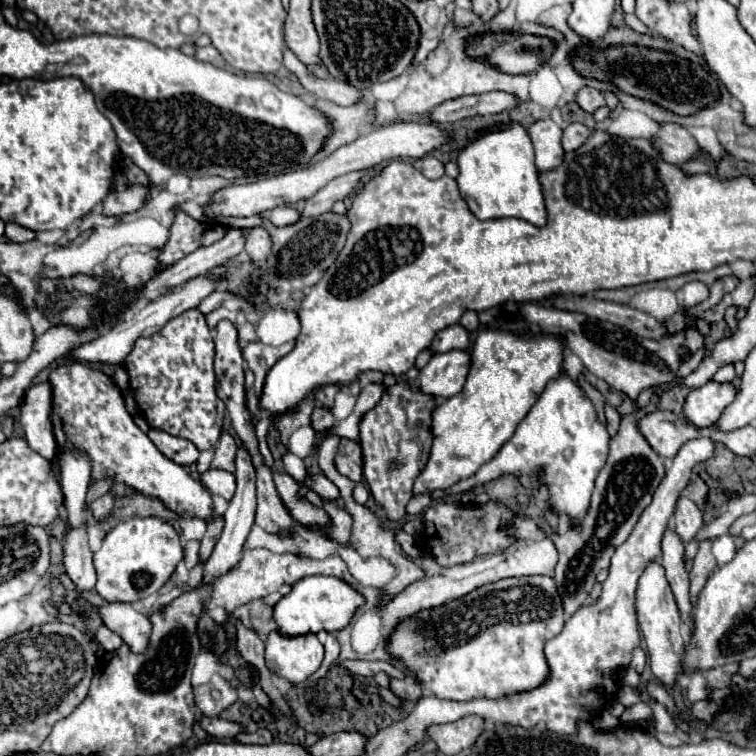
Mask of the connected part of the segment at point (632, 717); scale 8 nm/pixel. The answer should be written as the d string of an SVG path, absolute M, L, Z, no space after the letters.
M641 701L631 707L628 707L620 717L622 723L636 723L641 720L647 720L653 717L652 709L646 701Z

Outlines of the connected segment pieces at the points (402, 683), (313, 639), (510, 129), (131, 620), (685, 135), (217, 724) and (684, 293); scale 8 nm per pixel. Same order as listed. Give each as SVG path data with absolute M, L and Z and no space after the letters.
M407 677L407 679L391 679L391 691L397 697L401 697L405 701L413 701L413 703L417 703L423 697L421 687L419 687L419 683L413 677Z
M273 629L265 643L265 661L271 673L291 683L301 683L319 669L323 645L313 633L287 637Z
M511 121L509 125L503 125L499 129L479 133L459 151L457 165L457 185L461 197L467 201L471 213L477 219L517 217L537 227L545 225L547 213L541 195L541 185L537 179L533 145L521 123Z
M103 603L97 613L111 631L121 635L131 651L145 651L151 633L151 621L147 615L135 611L129 603Z
M673 123L661 125L661 131L659 131L657 139L653 141L653 145L659 149L659 153L665 161L677 163L677 165L703 157L703 149L695 141L695 137L687 129L673 125Z
M201 717L201 727L209 735L217 737L219 741L227 741L227 739L231 741L231 739L235 739L237 733L243 731L243 727L239 723L233 723L233 721L221 719L221 717Z
M691 281L687 285L683 285L679 291L677 291L677 301L679 305L685 309L685 307L693 307L701 301L705 301L709 297L709 287L701 281Z

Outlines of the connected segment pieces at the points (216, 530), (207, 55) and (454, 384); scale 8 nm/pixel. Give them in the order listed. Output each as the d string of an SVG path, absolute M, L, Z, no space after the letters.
M214 518L207 523L206 533L201 541L199 559L204 563L211 555L224 526L224 518Z
M207 45L207 47L199 47L195 57L197 57L199 61L207 61L207 63L211 63L211 65L215 65L215 67L227 67L225 59L221 59L219 51L217 51L213 45Z
M469 351L435 353L419 373L419 387L423 393L447 399L461 391L465 375L469 375Z

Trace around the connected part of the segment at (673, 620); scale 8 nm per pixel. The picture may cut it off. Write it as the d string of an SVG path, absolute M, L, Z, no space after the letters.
M653 561L641 573L641 579L637 581L635 607L637 607L639 629L647 641L651 671L663 685L673 685L677 675L681 673L681 655L683 655L685 643L681 637L681 615L679 615L677 603L673 599L673 591L667 583L665 569L661 567L661 563Z

